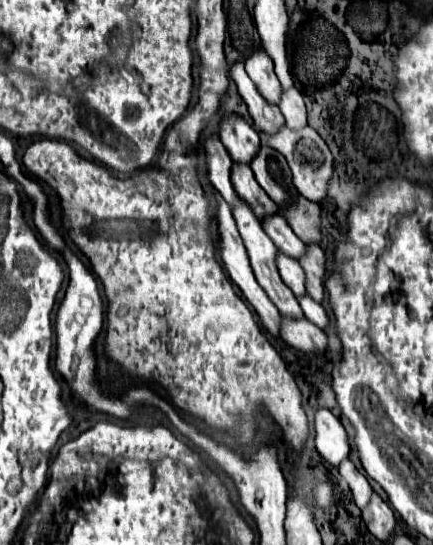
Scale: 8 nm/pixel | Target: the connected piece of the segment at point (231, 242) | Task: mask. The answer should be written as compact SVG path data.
M217 193L217 203L219 203L219 209L217 209L217 215L219 215L219 235L221 235L221 259L225 263L225 269L231 277L231 281L241 289L241 293L245 295L245 299L253 305L253 309L257 311L263 327L273 335L273 337L279 337L279 317L281 313L277 311L277 307L271 303L271 299L267 297L267 293L259 287L255 275L253 275L253 269L251 269L251 263L249 263L249 257L247 257L247 251L245 251L245 245L243 245L243 239L239 237L239 231L237 231L237 225L235 225L235 219L231 215L231 209L229 205L223 201L223 197Z

